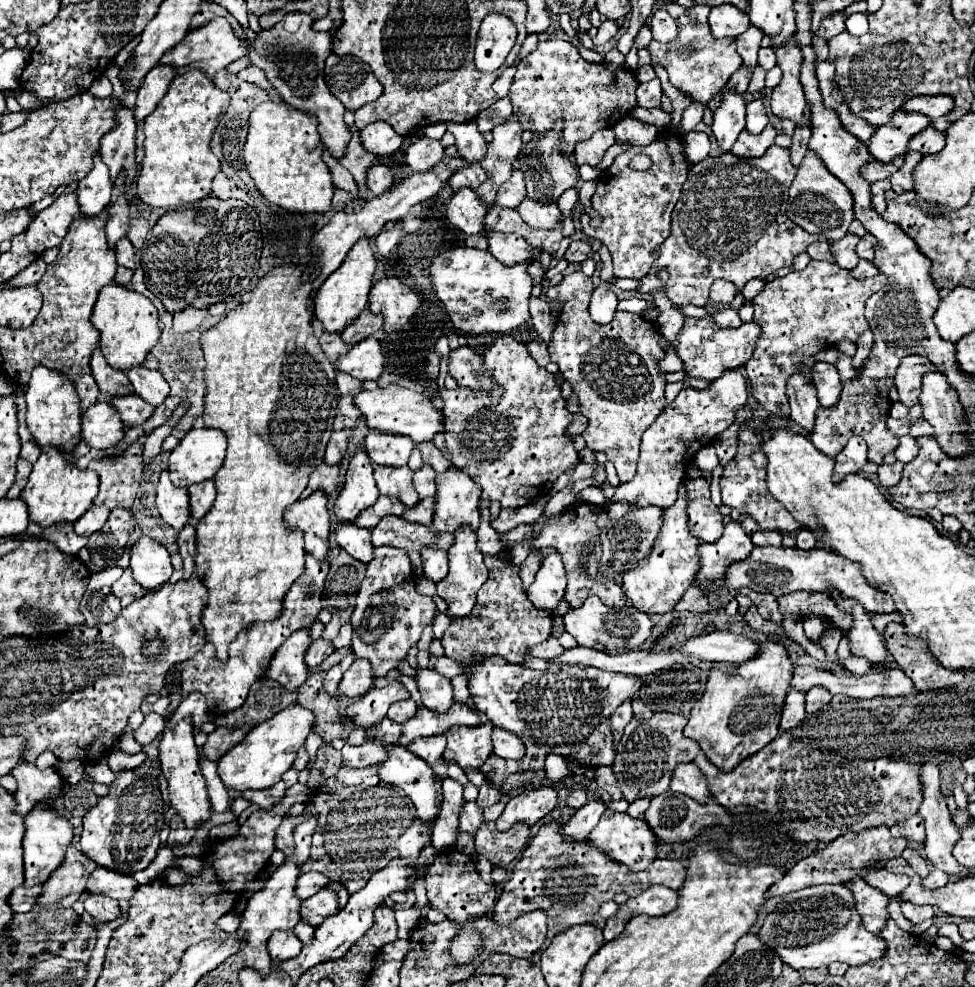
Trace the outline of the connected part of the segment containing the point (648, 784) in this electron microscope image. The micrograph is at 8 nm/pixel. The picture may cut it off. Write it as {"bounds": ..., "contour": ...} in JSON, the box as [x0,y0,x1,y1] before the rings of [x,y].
{"bounds":[614,713,698,801],"contour":[[[654,713],[648,721],[632,719],[620,743],[616,745],[616,759],[614,759],[614,775],[622,789],[622,797],[626,801],[634,801],[644,795],[660,795],[668,791],[670,775],[678,763],[688,763],[698,755],[698,743],[684,737],[682,729],[686,727],[688,719],[684,715],[674,713]]]}

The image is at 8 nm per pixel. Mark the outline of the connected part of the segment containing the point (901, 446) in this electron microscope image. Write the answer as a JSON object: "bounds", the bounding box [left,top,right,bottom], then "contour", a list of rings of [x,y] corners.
{"bounds":[894,435,918,463],"contour":[[[904,435],[904,437],[898,439],[898,447],[894,451],[894,455],[896,455],[898,461],[908,463],[908,461],[912,461],[912,457],[916,457],[916,453],[918,453],[918,445],[916,445],[914,437]]]}

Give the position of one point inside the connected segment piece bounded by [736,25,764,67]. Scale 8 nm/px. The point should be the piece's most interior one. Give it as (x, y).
(748, 44)

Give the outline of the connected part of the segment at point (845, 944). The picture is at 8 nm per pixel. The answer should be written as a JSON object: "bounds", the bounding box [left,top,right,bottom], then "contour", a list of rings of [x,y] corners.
{"bounds":[758,887,886,969],"contour":[[[812,887],[784,895],[784,901],[776,907],[776,911],[768,913],[758,935],[782,957],[784,963],[794,969],[828,967],[834,961],[864,965],[878,961],[886,953],[886,941],[866,931],[862,919],[858,919],[856,905],[846,907],[836,895],[812,895]]]}

